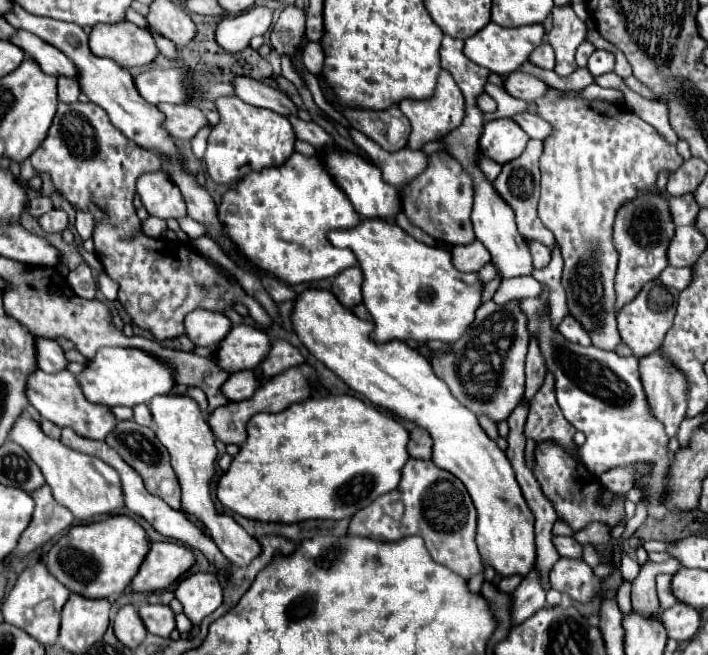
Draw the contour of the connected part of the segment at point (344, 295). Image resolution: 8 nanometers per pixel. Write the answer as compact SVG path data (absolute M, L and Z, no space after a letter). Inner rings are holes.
M359 266L347 268L341 274L335 276L333 280L333 294L339 298L339 302L343 302L347 308L353 308L357 304L363 302L363 272Z

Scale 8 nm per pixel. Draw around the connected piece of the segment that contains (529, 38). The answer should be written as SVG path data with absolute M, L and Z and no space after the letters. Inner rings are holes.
M489 22L483 30L479 30L475 36L465 40L465 56L471 58L475 64L489 68L495 74L511 74L515 72L527 56L545 40L545 28L543 24L527 24L527 26L517 26L517 28L503 28L495 22Z

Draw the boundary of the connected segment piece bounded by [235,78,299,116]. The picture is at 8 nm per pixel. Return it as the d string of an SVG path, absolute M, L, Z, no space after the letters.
M235 78L235 94L251 106L269 108L283 116L297 116L299 112L299 108L291 102L291 98L285 92L253 78Z

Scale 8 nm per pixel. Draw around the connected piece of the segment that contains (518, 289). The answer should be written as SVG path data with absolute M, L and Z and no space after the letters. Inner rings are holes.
M519 276L519 278L503 280L499 290L495 292L493 300L497 304L503 304L513 298L533 298L539 294L541 294L541 284L533 276Z

